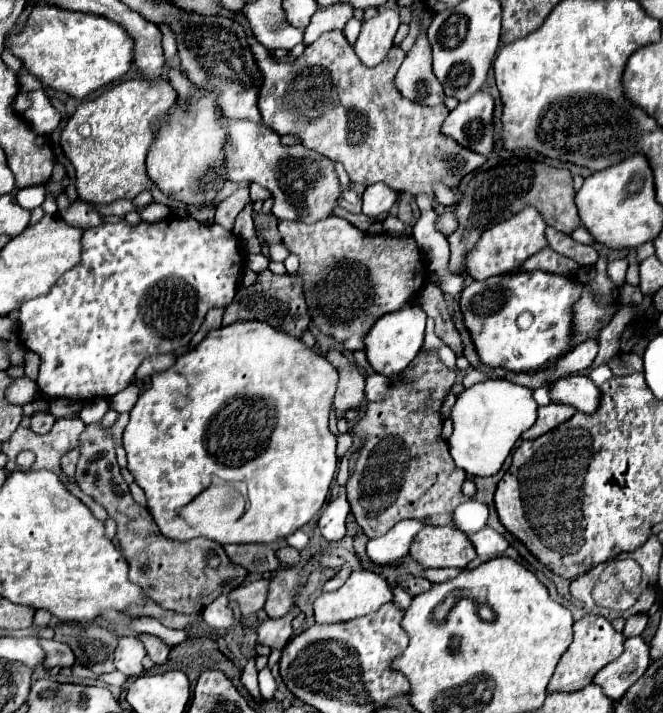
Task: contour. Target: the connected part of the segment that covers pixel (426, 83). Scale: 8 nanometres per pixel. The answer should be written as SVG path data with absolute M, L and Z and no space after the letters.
M422 33L412 46L406 60L396 74L396 88L404 98L420 102L424 106L444 104L444 90L432 72L432 48Z

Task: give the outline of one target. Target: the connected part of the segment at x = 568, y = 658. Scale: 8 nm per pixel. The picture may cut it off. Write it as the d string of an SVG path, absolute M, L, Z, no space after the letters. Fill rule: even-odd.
M586 616L574 622L574 640L568 646L568 650L562 654L554 676L548 684L548 692L560 690L560 692L576 692L580 688L586 688L592 684L592 678L598 670L602 670L606 664L616 660L624 652L624 634L616 632L612 624L604 616Z

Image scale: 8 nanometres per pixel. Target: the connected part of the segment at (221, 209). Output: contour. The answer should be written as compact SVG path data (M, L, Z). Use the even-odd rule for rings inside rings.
M238 188L234 194L230 194L226 200L222 200L216 206L216 222L224 226L226 230L232 230L236 216L242 212L242 208L250 202L248 188Z

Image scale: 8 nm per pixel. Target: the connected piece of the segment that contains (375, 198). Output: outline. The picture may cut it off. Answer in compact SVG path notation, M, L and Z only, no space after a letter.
M384 182L372 184L366 188L364 196L362 196L362 212L370 218L376 218L380 214L390 212L390 208L396 204L398 194Z

